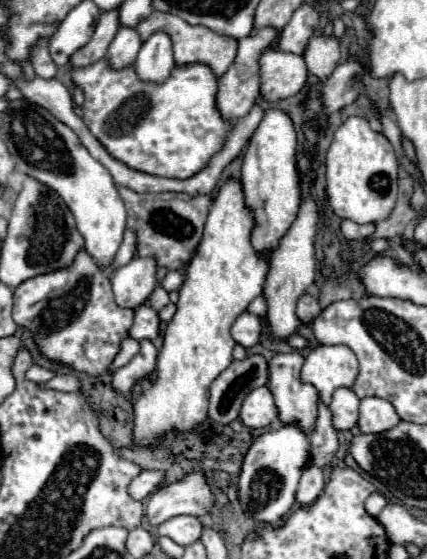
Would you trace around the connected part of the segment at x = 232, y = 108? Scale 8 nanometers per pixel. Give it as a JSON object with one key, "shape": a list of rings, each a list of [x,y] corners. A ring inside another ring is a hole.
{"shape":[[[265,26],[265,28],[259,28],[255,34],[239,40],[237,58],[233,66],[227,70],[227,74],[219,78],[219,92],[217,92],[217,108],[229,122],[245,116],[253,108],[259,96],[259,58],[263,56],[263,52],[267,52],[277,44],[277,38],[279,38],[279,30]]]}

